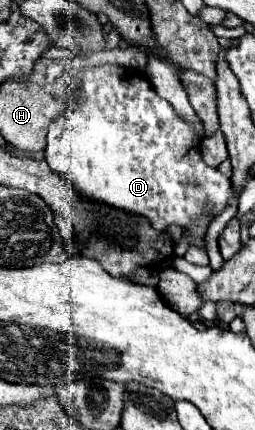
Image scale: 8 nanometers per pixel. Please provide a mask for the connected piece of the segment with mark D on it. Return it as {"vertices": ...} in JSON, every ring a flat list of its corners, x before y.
{"vertices":[[120,65,86,69,82,75,80,97,80,107,56,117,54,125,50,125,44,151,48,167,62,175,76,195,120,211,138,213,146,217,156,231,164,231,172,223,186,227,202,217,206,209,222,213,230,199,230,177,202,161,200,137,174,113,172,105,152,89,144,75]]}

